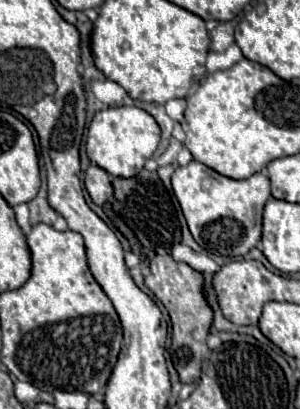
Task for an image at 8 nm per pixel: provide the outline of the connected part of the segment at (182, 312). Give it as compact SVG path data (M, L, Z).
M158 255L150 262L150 270L158 285L146 285L156 299L162 301L170 319L172 319L172 351L174 351L174 367L180 375L182 383L194 383L192 379L200 377L200 365L204 359L202 345L210 333L212 325L212 309L206 305L202 297L202 275L194 271L186 263L176 263L169 255Z

